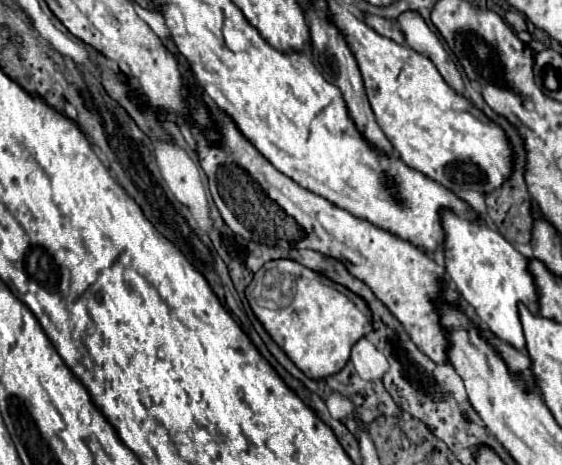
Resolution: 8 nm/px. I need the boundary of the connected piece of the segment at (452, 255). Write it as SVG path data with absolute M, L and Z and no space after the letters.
M451 210L441 212L445 230L445 270L459 294L475 308L481 324L485 324L497 338L517 350L525 350L523 328L519 322L519 302L533 314L539 314L539 294L529 272L529 260L515 250L497 230L489 228L485 220L469 222Z

